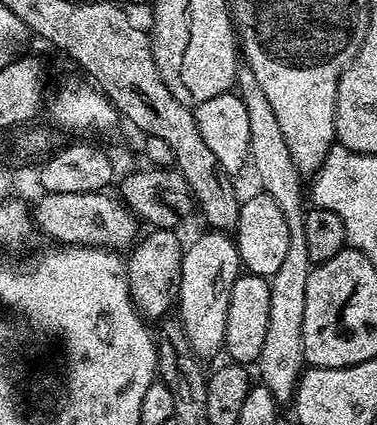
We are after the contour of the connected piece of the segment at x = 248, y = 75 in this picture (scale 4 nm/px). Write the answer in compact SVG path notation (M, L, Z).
M246 64L236 67L235 72L235 90L236 93L245 102L245 108L249 117L250 132L250 150L248 157L251 166L254 166L255 172L263 186L262 191L277 202L277 206L281 209L281 214L285 217L285 224L289 229L289 250L285 254L281 266L277 270L277 274L269 277L269 327L265 330L265 342L261 345L261 354L257 361L257 369L259 368L258 379L269 390L269 394L275 399L276 404L286 405L287 400L290 401L295 394L295 387L299 381L299 375L303 373L305 361L303 358L303 323L305 322L305 286L309 282L309 274L312 270L312 262L309 258L309 250L305 250L305 222L306 203L305 203L305 182L303 184L302 173L299 173L295 165L293 165L292 155L289 154L289 148L282 137L281 126L274 117L273 108L269 104L269 100L265 96L265 92L261 90L260 83L257 82L256 75L253 70Z

